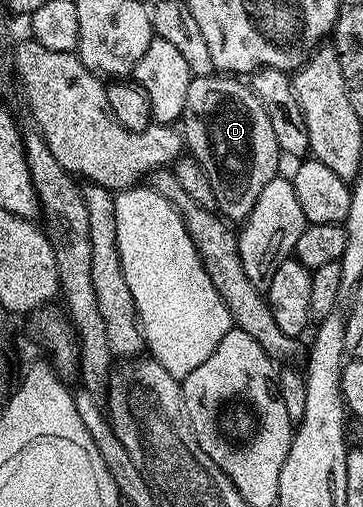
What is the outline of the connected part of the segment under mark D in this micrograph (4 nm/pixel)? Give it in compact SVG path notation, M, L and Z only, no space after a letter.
M227 73L196 75L185 93L181 134L186 150L203 166L215 194L215 207L224 220L242 221L249 217L261 189L276 178L281 160L277 137L265 105L242 78Z

